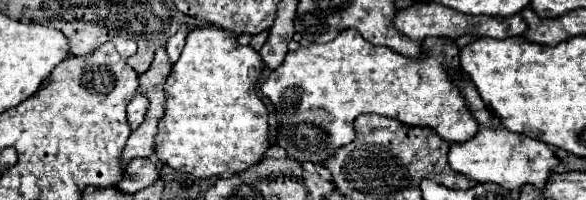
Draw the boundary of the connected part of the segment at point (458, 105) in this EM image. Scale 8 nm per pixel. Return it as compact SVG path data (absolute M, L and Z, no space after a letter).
M343 30L327 44L311 44L307 48L287 52L283 64L261 84L263 94L273 102L277 112L277 144L283 146L289 158L297 162L323 164L335 152L335 148L353 140L353 120L359 114L395 118L407 126L429 126L449 144L473 138L479 130L479 122L473 118L459 88L467 76L459 68L459 48L455 40L427 38L421 44L421 56L423 58L409 58L387 46L373 46L355 30Z

